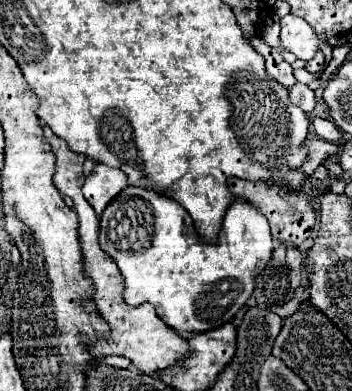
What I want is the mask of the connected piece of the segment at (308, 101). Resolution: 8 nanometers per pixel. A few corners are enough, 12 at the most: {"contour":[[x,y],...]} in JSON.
{"contour":[[307,86],[290,88],[289,98],[305,113],[316,104],[314,91]]}

